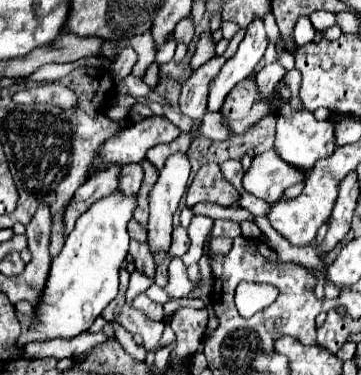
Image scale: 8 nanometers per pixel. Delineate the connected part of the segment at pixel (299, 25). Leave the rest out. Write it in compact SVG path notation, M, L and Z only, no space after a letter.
M300 17L296 21L296 25L294 25L294 41L296 41L296 45L302 47L306 43L312 43L314 37L316 37L316 31L314 31L310 19L308 17Z

